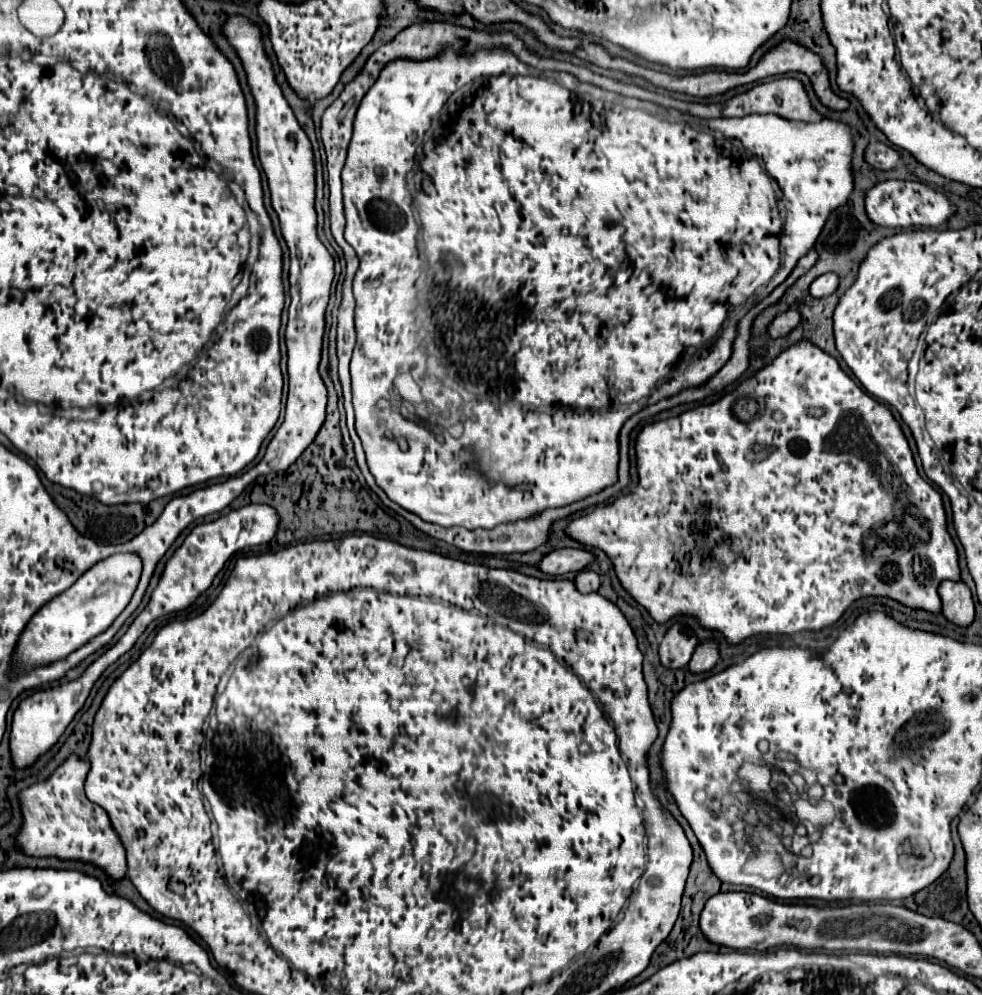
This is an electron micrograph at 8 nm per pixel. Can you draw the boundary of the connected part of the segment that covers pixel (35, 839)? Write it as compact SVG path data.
M72 755L52 773L48 781L24 789L20 793L24 823L16 839L26 855L90 861L102 867L110 877L120 879L126 875L124 849L118 837L112 833L104 809L84 797L86 773L88 761L82 761Z

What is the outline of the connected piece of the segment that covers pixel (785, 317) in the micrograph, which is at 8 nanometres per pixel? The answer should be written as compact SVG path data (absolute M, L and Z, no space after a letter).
M786 311L786 313L778 315L778 317L772 321L768 333L770 333L774 339L786 337L792 329L796 329L796 325L798 325L800 321L802 321L802 315L800 315L798 311Z

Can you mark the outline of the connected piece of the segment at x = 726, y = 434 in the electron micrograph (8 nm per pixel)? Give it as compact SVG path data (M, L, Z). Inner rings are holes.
M802 341L800 345L792 345L788 351L780 353L770 365L760 369L754 377L740 383L732 393L724 395L720 401L712 405L702 405L696 409L690 409L678 417L658 421L652 425L646 425L638 439L636 439L636 455L638 455L639 483L636 489L630 493L621 495L610 502L606 507L600 507L584 517L578 517L568 525L568 535L576 541L602 549L614 563L616 575L624 589L640 603L644 605L650 615L664 623L672 617L682 615L696 615L702 623L702 627L718 629L726 635L730 643L740 643L742 639L756 635L756 633L798 633L798 631L818 631L834 621L840 619L846 607L850 607L852 601L866 597L866 595L882 595L898 599L904 605L926 609L932 613L940 613L940 597L938 597L938 585L944 579L958 581L960 579L960 567L958 567L958 551L956 545L946 529L946 513L942 507L940 493L926 483L914 465L912 451L908 447L908 441L904 433L900 431L898 423L894 421L892 413L872 399L868 393L864 393L838 365L838 361L812 343ZM774 413L784 413L784 421L774 421ZM704 503L710 511L698 513L698 505ZM696 525L698 531L692 531L690 527ZM722 535L728 549L736 555L742 555L731 566L724 563L716 563L708 555L708 539ZM684 557L690 563L678 559Z

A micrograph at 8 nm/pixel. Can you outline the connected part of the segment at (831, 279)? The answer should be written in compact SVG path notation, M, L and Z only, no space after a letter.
M826 273L826 275L820 275L812 285L810 285L810 295L812 297L828 297L832 295L836 289L838 289L838 277L836 273Z

